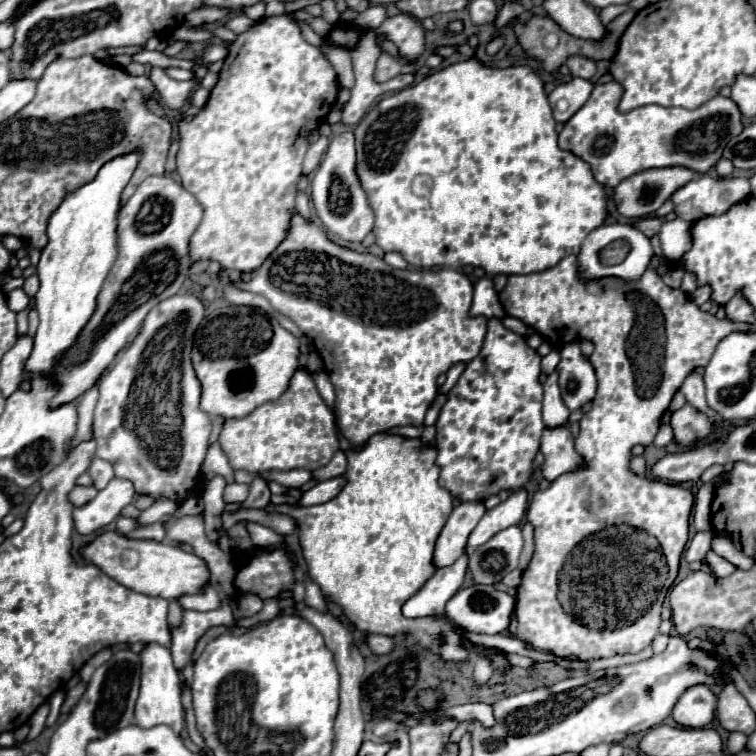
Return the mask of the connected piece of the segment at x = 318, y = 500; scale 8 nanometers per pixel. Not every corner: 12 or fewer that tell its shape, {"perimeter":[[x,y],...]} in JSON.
{"perimeter":[[347,477],[321,481],[303,493],[299,505],[321,505],[339,495]]}

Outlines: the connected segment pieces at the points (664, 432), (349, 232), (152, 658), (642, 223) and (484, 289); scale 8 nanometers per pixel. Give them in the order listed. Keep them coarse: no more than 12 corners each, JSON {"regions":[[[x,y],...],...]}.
{"regions":[[[663,425],[655,435],[653,445],[664,448],[673,441],[671,427]],[[355,135],[331,139],[311,181],[319,219],[347,243],[373,229]],[[147,643],[135,725],[185,725],[169,649]],[[643,217],[631,223],[635,229],[653,237],[661,229],[659,217]],[[491,277],[475,285],[471,317],[503,319]]]}

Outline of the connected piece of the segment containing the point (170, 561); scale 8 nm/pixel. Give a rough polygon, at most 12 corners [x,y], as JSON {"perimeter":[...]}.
{"perimeter":[[105,531],[83,559],[127,589],[175,599],[209,581],[177,545]]}

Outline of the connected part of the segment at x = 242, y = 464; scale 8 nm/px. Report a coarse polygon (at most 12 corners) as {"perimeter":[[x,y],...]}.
{"perimeter":[[297,369],[279,399],[225,419],[235,471],[315,471],[333,413]]}

